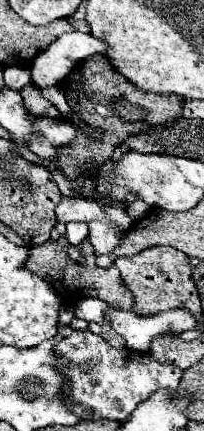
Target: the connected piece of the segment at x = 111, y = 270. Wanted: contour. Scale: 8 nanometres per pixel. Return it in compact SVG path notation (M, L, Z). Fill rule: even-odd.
M62 235L58 241L46 241L42 245L34 245L30 247L30 257L26 259L26 269L36 273L38 277L46 279L54 289L56 293L60 295L64 307L70 307L74 309L74 305L84 299L84 297L96 297L96 299L102 299L106 301L108 305L116 307L116 309L128 309L132 311L132 305L134 305L134 297L132 293L128 291L128 287L124 285L122 277L120 277L120 271L116 269L116 265L110 265L108 269L102 269L96 265L96 253L92 253L92 245L88 245L88 237L78 245L80 247L80 253L84 257L84 263L78 263L74 259L70 259L68 255L68 239Z

